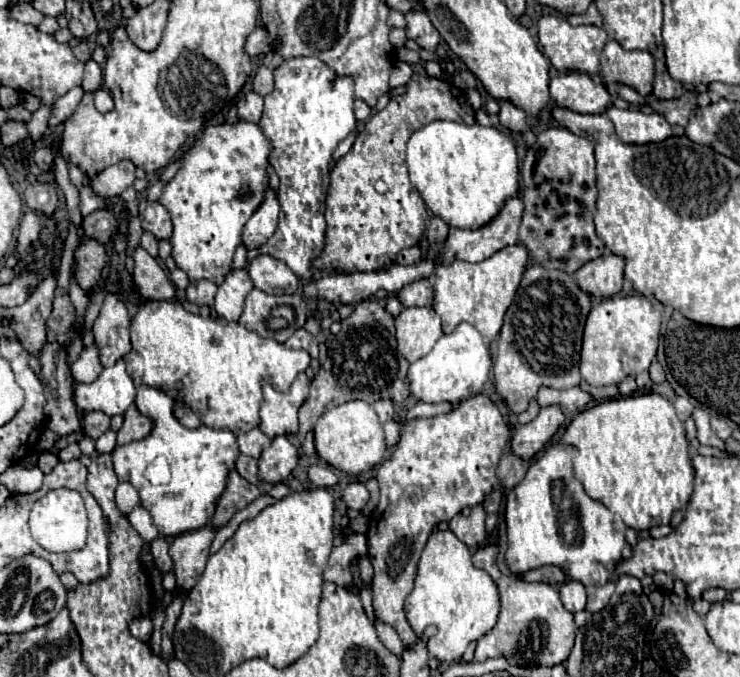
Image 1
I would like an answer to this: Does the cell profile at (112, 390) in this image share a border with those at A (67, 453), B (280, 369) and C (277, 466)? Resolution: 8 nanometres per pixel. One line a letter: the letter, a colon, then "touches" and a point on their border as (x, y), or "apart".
A: apart
B: touches (128, 374)
C: apart

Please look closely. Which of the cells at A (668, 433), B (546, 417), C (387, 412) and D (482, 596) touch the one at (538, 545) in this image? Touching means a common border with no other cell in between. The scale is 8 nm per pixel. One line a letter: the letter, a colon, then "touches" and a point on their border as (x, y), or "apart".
A: touches (584, 488)
B: touches (541, 451)
C: apart
D: apart

